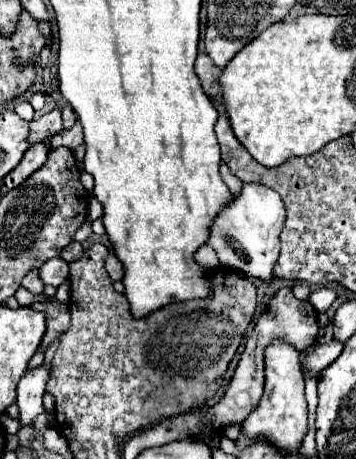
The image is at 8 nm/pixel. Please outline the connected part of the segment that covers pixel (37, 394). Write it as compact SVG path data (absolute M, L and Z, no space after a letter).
M39 365L35 369L27 369L23 373L23 379L17 385L17 405L21 411L21 425L31 425L33 419L43 413L43 393L45 385L51 373L51 365Z

